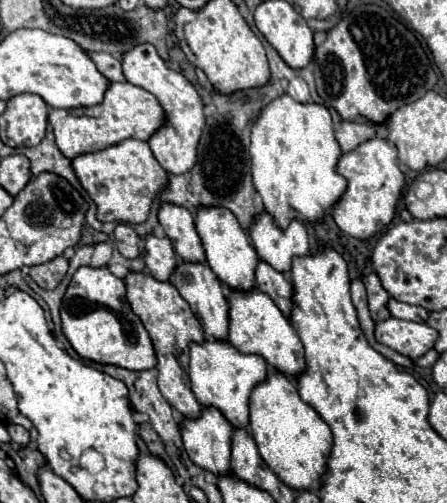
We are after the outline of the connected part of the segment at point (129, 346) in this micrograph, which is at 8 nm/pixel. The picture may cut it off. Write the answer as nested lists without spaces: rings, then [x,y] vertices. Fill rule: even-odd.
[[[78,268],[64,294],[60,314],[64,336],[82,358],[128,370],[150,370],[156,366],[152,340],[126,300],[126,284],[108,268]]]

